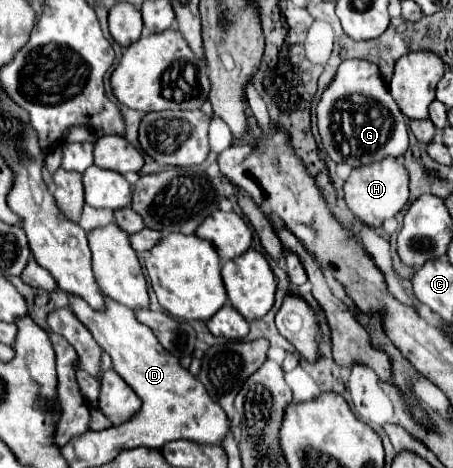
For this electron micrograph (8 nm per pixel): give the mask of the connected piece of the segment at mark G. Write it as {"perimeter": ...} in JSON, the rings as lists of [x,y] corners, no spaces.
{"perimeter":[[[349,59],[339,65],[337,75],[327,85],[317,105],[317,127],[325,151],[335,163],[349,163],[351,167],[369,165],[385,157],[401,157],[407,151],[407,123],[401,109],[393,101],[381,71],[375,63],[363,59]]]}

